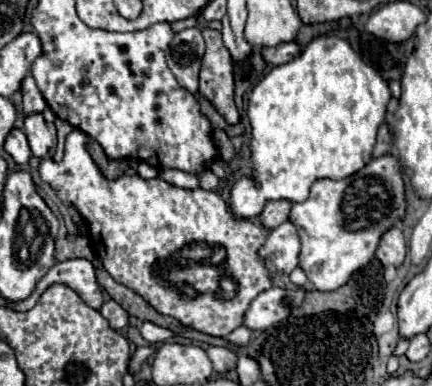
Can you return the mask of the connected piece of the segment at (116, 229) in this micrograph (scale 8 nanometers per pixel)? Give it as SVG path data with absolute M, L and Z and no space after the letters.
M73 130L65 142L65 154L59 164L51 158L43 158L39 174L45 182L57 188L63 204L75 204L87 222L89 240L95 246L103 268L115 282L131 288L143 300L147 300L159 314L177 318L183 326L191 326L211 336L229 336L243 324L245 312L257 294L273 288L271 272L265 260L259 256L259 248L267 240L267 230L253 220L237 218L223 198L215 192L181 190L165 182L163 178L143 180L135 176L121 176L107 180L87 152L87 136L81 130Z

